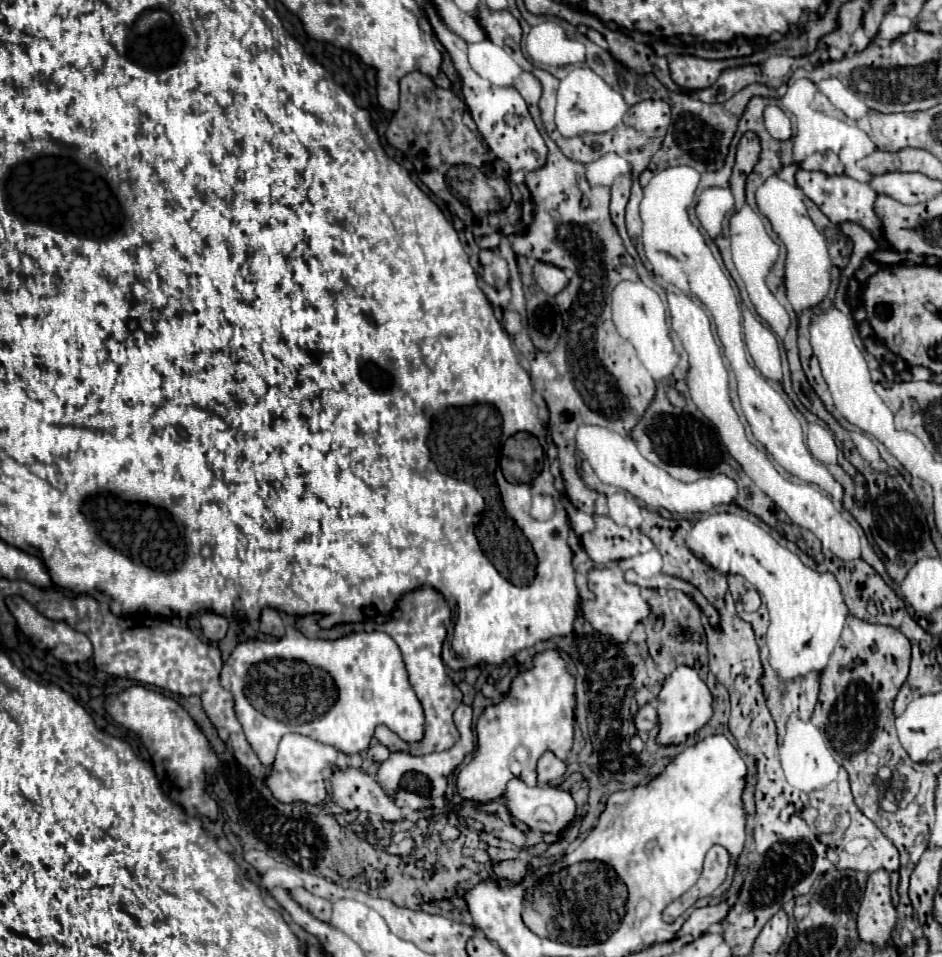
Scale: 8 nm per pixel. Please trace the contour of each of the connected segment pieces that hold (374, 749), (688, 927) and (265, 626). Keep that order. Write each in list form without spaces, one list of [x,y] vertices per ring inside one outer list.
[[[376,743],[376,745],[368,747],[368,751],[364,753],[364,757],[366,757],[366,759],[372,759],[372,761],[376,761],[376,763],[386,761],[386,759],[388,759],[388,755],[390,755],[390,751],[388,751],[384,745],[380,745],[380,743]]]
[[[726,903],[694,909],[694,913],[684,921],[682,929],[678,931],[678,937],[684,937],[684,935],[698,937],[698,933],[704,933],[712,923],[720,923],[728,911],[730,911],[730,905]]]
[[[266,607],[260,615],[260,631],[266,633],[266,635],[274,635],[274,637],[280,637],[282,631],[284,631],[284,625],[282,625],[282,617],[276,609],[272,607]]]

